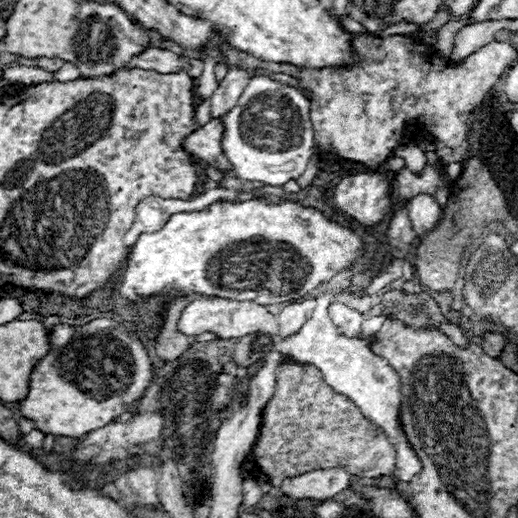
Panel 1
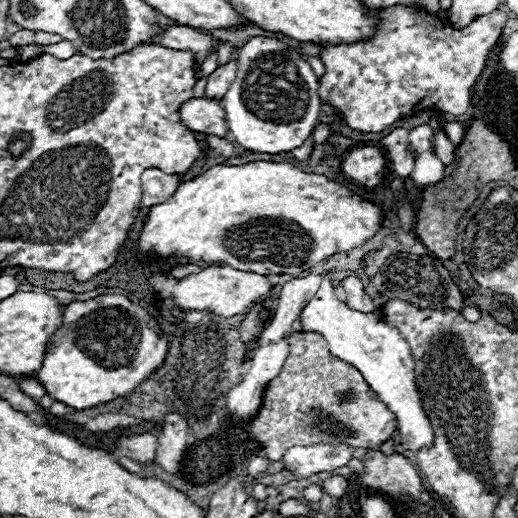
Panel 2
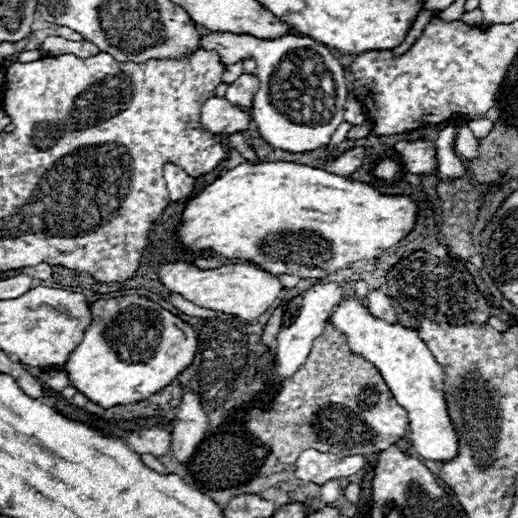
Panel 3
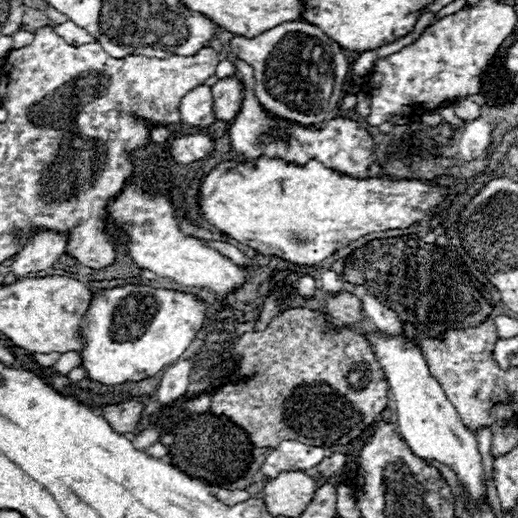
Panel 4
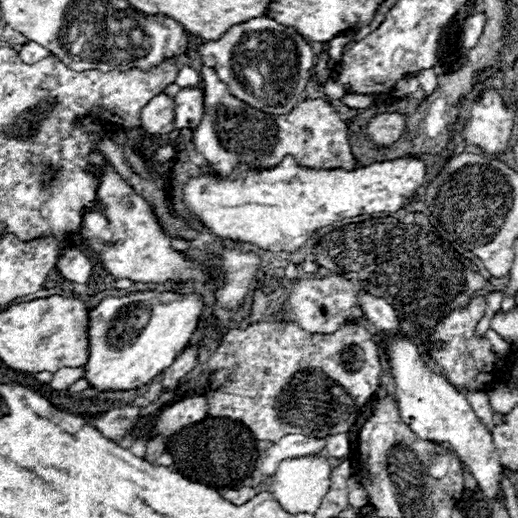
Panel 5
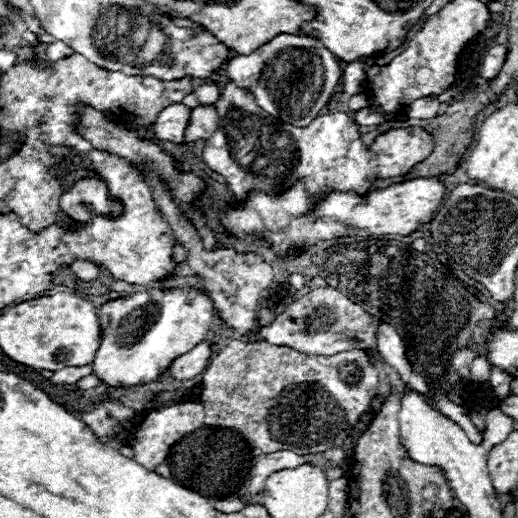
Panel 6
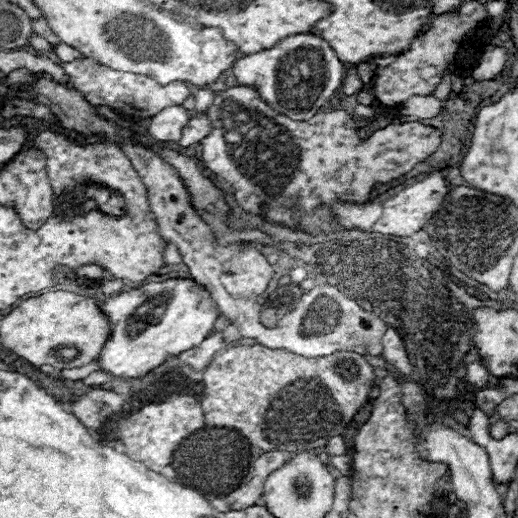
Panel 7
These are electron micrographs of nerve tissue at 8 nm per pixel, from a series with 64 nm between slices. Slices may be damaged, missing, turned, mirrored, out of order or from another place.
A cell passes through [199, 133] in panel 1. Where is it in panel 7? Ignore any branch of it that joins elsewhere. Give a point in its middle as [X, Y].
[168, 126]

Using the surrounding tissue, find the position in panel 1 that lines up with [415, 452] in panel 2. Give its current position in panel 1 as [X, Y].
[407, 484]

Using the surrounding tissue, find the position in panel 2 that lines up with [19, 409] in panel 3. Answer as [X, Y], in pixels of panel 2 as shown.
[0, 414]

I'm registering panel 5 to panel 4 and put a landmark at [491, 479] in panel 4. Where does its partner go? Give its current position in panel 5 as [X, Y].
[495, 451]

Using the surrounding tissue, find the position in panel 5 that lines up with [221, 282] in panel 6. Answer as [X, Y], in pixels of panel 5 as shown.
[215, 271]

